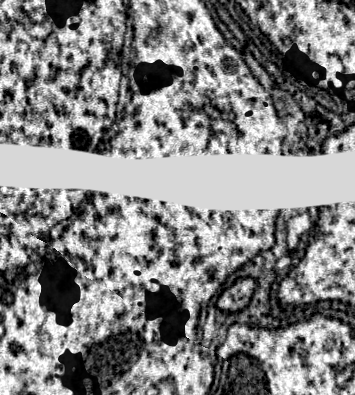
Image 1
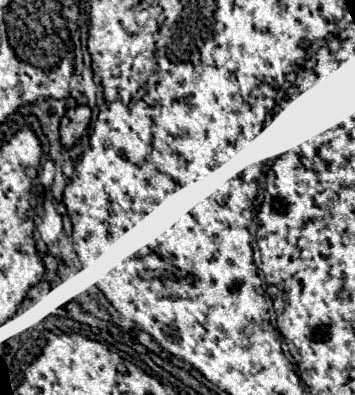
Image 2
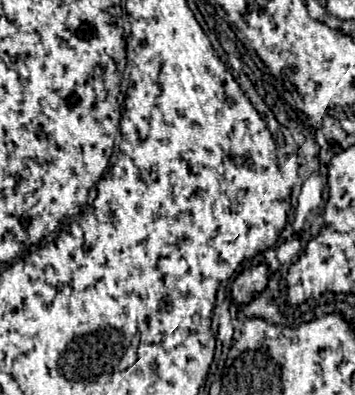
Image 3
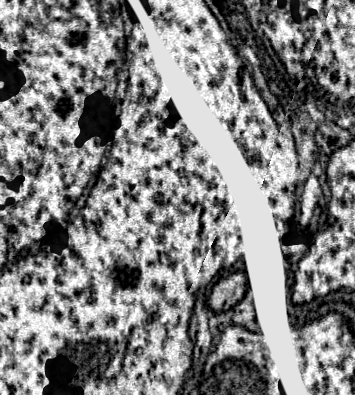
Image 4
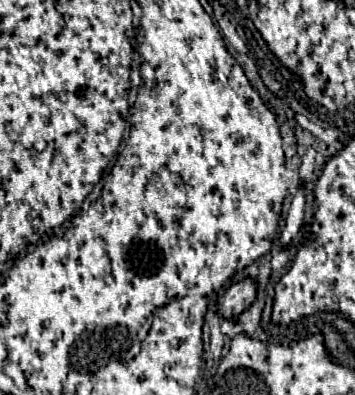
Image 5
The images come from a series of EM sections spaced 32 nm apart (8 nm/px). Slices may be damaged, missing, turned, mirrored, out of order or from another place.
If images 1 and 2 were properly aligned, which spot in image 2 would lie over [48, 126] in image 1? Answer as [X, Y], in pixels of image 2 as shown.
[314, 204]

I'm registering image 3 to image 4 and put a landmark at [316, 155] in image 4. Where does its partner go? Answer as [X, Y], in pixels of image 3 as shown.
[316, 158]

